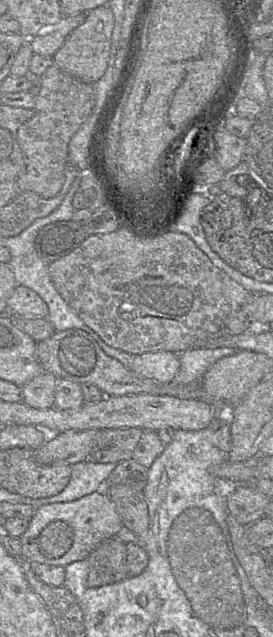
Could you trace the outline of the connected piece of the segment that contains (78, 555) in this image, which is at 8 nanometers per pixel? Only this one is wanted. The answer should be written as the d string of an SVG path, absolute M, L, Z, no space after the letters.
M104 488L77 500L46 504L34 511L26 531L19 538L21 556L29 562L66 566L88 558L102 541L116 537L122 526L121 517Z

